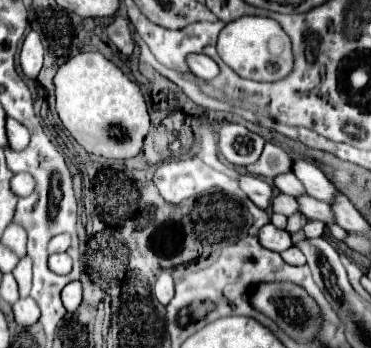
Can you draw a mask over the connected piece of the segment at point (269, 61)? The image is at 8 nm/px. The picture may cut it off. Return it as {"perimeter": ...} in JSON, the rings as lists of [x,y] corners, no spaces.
{"perimeter":[[[244,16],[226,24],[218,38],[218,54],[238,76],[256,82],[278,82],[294,66],[290,38],[276,20],[262,16]]]}

